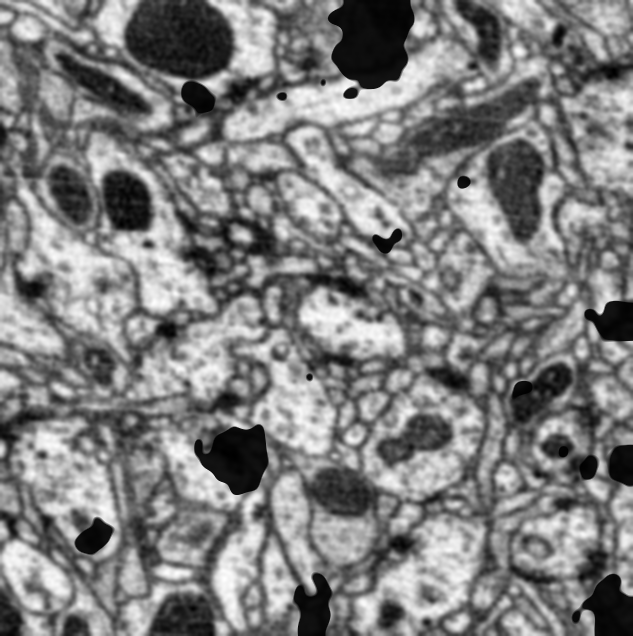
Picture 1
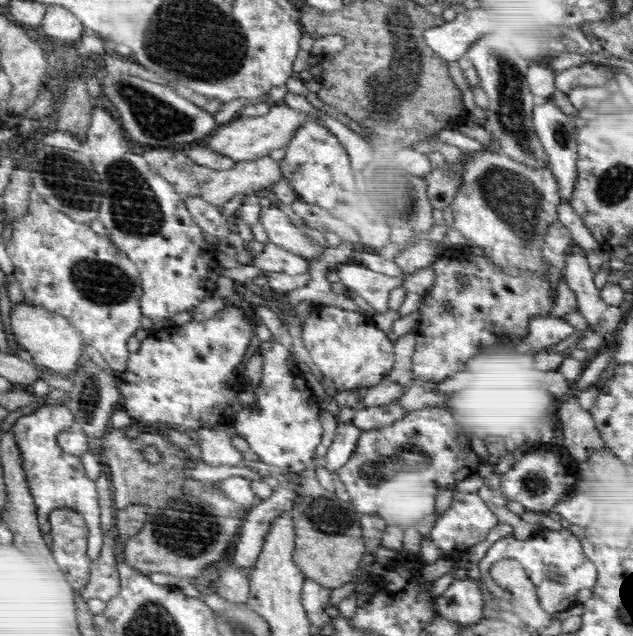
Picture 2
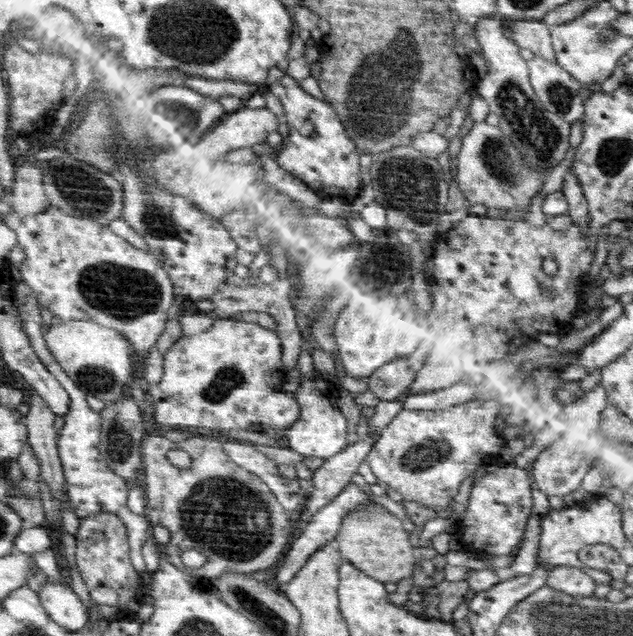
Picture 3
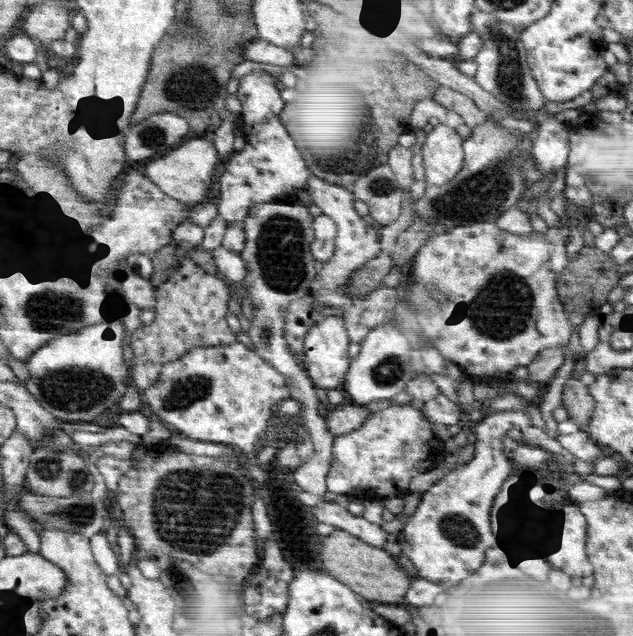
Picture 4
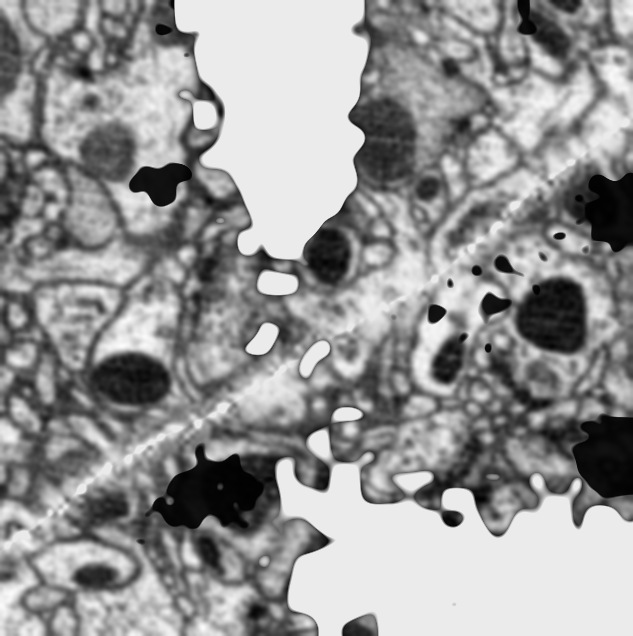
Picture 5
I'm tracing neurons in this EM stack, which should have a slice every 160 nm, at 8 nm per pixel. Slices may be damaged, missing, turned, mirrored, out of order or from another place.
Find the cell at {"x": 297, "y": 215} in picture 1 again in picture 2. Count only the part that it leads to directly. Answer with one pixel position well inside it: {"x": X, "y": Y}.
{"x": 322, "y": 221}

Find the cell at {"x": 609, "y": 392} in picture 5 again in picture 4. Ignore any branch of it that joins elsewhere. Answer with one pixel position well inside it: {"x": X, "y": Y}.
{"x": 578, "y": 398}

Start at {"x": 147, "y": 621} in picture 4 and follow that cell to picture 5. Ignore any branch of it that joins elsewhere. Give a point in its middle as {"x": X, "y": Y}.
{"x": 226, "y": 617}

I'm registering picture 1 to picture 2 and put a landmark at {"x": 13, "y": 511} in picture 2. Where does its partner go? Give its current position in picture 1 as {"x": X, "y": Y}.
{"x": 32, "y": 517}

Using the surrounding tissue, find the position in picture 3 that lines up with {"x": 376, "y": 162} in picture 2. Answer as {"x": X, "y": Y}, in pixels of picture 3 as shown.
{"x": 380, "y": 145}

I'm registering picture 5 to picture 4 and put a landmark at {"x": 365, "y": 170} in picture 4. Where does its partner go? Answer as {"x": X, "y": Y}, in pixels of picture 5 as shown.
{"x": 414, "y": 178}

